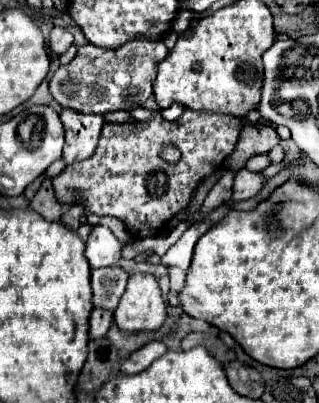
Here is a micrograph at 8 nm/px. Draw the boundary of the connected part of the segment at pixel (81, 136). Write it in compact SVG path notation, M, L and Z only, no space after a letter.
M64 108L60 120L66 130L66 146L64 146L62 160L66 164L74 164L92 156L100 138L104 118L98 114L82 114Z

